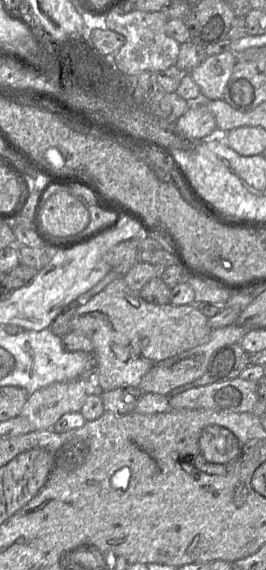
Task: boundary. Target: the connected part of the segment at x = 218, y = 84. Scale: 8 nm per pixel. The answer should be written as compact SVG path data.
M224 51L208 56L190 75L199 86L203 100L223 99L225 88L237 63L236 54Z

